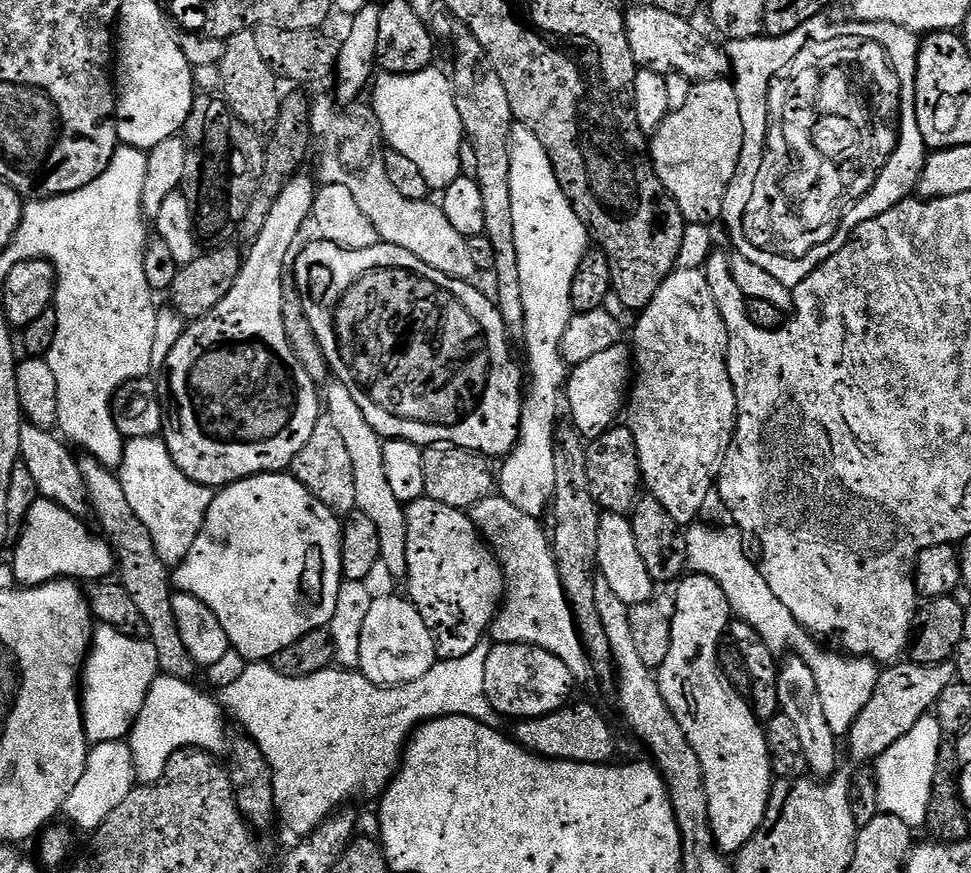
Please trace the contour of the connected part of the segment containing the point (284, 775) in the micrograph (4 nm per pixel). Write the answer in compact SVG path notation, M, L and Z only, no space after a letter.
M381 560L378 566L370 569L370 574L366 574L363 581L360 580L344 580L340 583L338 590L337 605L334 608L334 614L331 616L331 622L328 631L332 636L335 646L335 663L333 666L322 670L318 674L310 674L306 678L286 678L282 674L278 674L276 669L268 662L252 662L247 665L245 673L238 682L234 682L229 688L223 689L224 704L228 707L228 712L241 724L243 731L252 737L252 741L260 747L262 754L266 758L266 762L270 762L272 767L272 777L274 778L274 786L276 787L276 807L278 809L279 819L288 823L288 828L292 832L297 832L297 837L303 838L312 833L327 816L331 816L333 812L343 809L347 800L352 800L355 796L372 796L379 798L384 795L384 789L392 782L392 777L396 775L404 754L405 747L412 735L421 724L427 724L429 720L437 720L440 716L465 716L466 718L474 718L481 720L484 724L488 724L491 728L500 728L502 717L494 710L494 706L490 706L490 698L486 698L486 658L490 658L490 650L493 643L491 639L486 638L482 642L478 642L478 646L474 646L474 650L470 650L470 654L465 654L462 658L454 658L453 660L440 660L429 672L422 674L422 678L414 678L414 682L406 682L405 684L393 684L385 686L383 684L375 684L370 682L364 676L363 672L356 670L360 667L361 656L361 634L363 623L366 622L367 611L373 605L374 600L378 598L386 598L393 595L397 591L398 581L392 577L390 570L386 567L386 562Z

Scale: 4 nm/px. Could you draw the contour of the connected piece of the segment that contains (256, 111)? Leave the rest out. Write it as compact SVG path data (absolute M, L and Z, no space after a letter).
M255 31L239 32L224 41L224 53L220 59L220 92L228 109L243 124L253 130L271 129L280 113L282 91L276 83L278 77L258 50Z

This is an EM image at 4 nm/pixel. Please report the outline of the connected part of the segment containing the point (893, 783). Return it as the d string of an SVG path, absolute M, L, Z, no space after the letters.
M925 714L890 750L886 750L874 762L876 781L878 782L878 802L880 812L902 818L909 828L923 829L928 822L930 790L934 782L934 770L938 762L938 750L942 743L940 724L935 715Z

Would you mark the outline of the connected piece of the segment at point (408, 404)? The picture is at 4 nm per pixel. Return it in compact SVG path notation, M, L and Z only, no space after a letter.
M319 238L313 240L313 244L308 244L300 253L299 251L295 253L295 285L300 292L306 316L310 320L310 327L317 335L318 344L321 346L322 353L325 354L331 375L339 384L346 386L346 390L350 390L354 402L358 402L362 414L366 414L366 422L370 422L370 426L374 426L374 430L382 438L389 440L409 440L421 446L452 444L456 448L466 449L467 452L478 452L485 458L507 456L516 444L520 433L520 419L526 395L526 376L521 365L519 368L515 358L512 357L513 341L509 337L508 328L502 322L502 314L496 309L495 299L491 295L483 296L475 288L475 283L450 278L426 266L426 262L414 258L410 250L393 244L381 242L366 250L350 250L329 240Z

